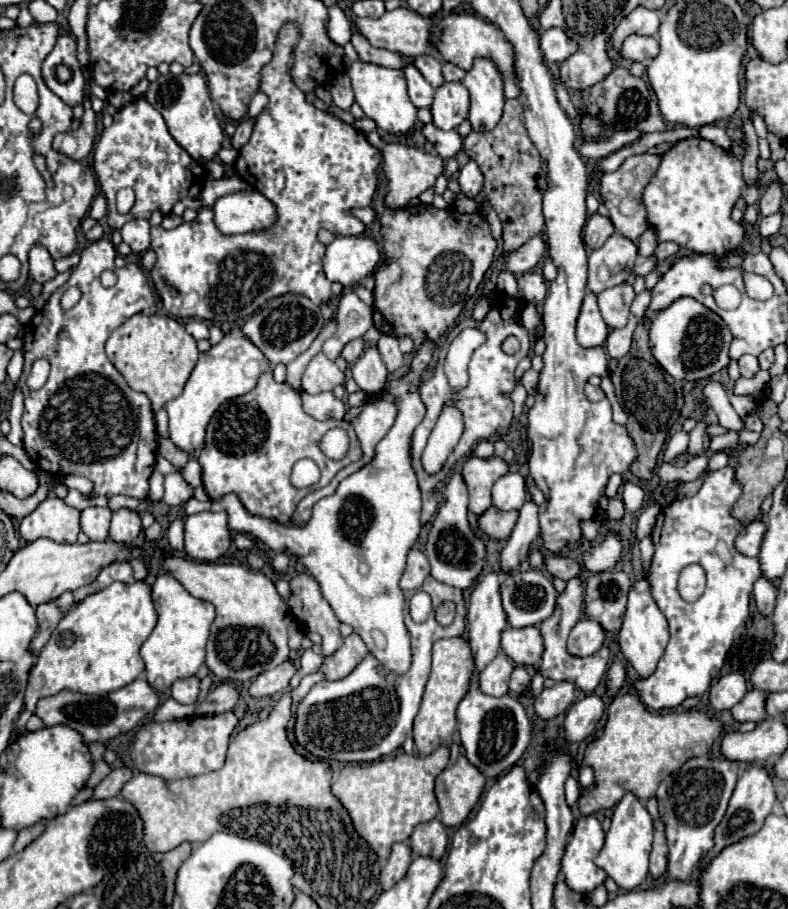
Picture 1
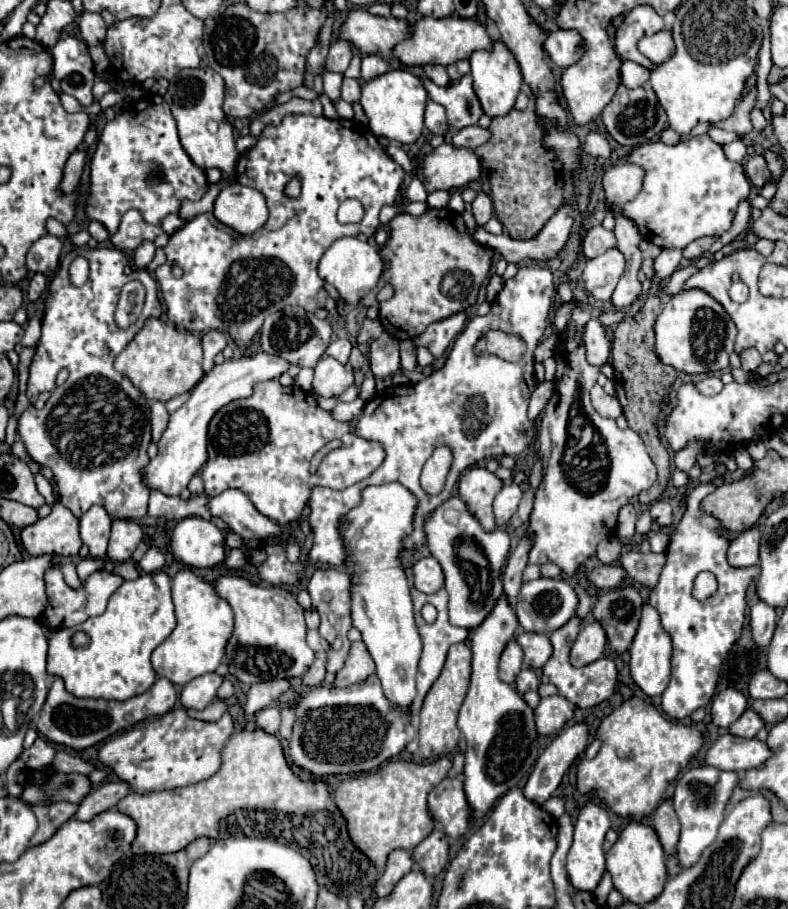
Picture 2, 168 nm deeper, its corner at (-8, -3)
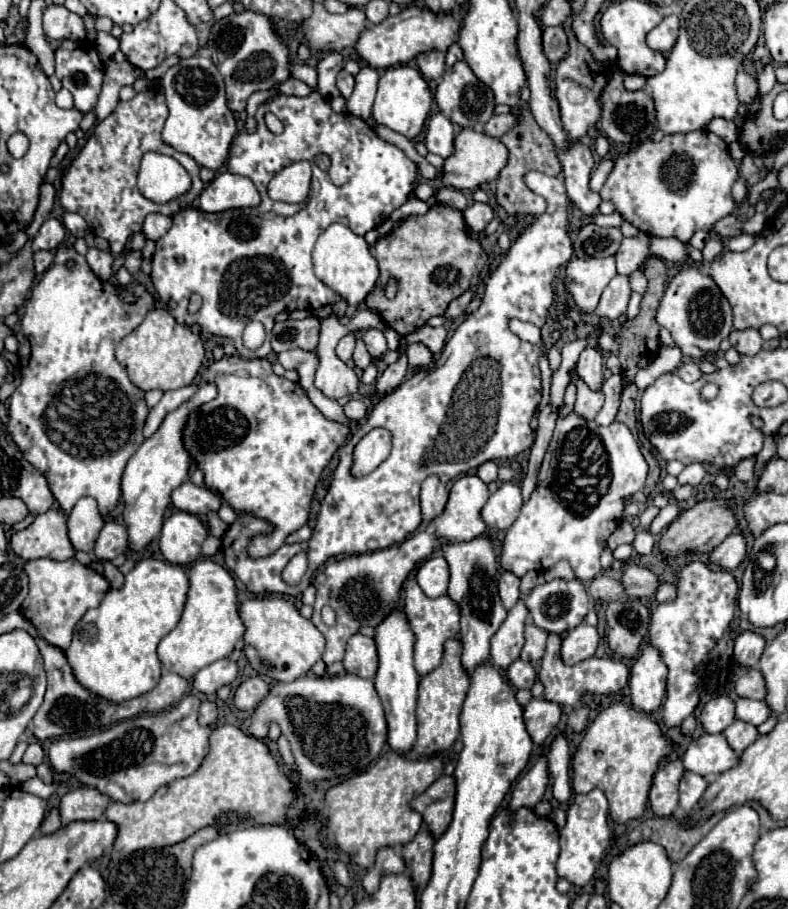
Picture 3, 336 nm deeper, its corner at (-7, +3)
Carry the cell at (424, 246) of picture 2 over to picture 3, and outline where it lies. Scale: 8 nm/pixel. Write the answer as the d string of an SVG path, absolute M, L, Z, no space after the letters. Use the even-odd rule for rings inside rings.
M443 204L431 206L425 216L403 220L397 230L371 246L371 254L379 262L381 276L375 290L365 298L365 304L401 336L421 328L431 316L443 316L453 298L477 286L479 274L487 264L487 254L471 238L463 214ZM391 278L397 280L397 294L393 300L387 300L385 286Z

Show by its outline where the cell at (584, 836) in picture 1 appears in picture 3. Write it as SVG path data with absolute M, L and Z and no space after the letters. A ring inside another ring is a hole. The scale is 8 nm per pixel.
M595 788L589 794L575 796L567 810L567 824L561 830L561 854L557 860L557 874L575 886L585 886L595 876L599 862L611 840L611 830L607 824L607 798Z

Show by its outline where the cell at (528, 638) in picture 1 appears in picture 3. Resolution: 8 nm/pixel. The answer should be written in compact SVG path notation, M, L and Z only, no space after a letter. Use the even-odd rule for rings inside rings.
M527 622L527 626L525 626L525 646L521 650L521 660L537 666L539 660L543 658L543 654L545 654L545 646L547 646L547 632L539 630L533 622Z

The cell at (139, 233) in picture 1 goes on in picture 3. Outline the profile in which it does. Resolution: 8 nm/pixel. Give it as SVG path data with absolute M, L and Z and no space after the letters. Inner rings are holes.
M131 252L131 254L125 254L125 268L129 270L131 276L135 276L141 268L141 252Z

